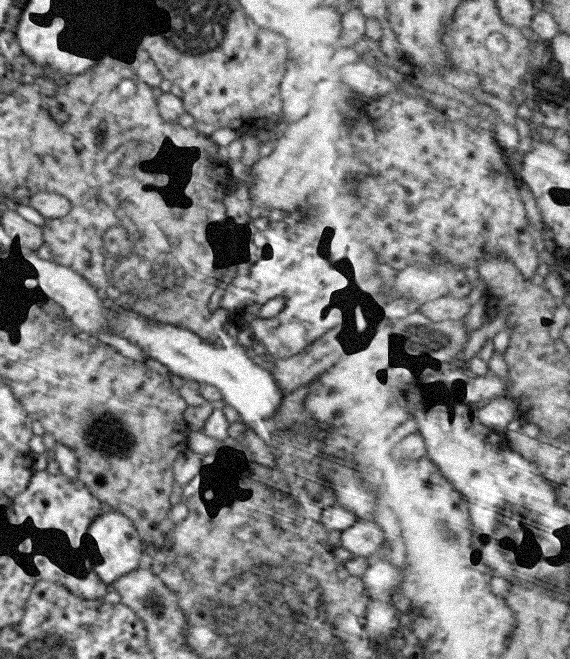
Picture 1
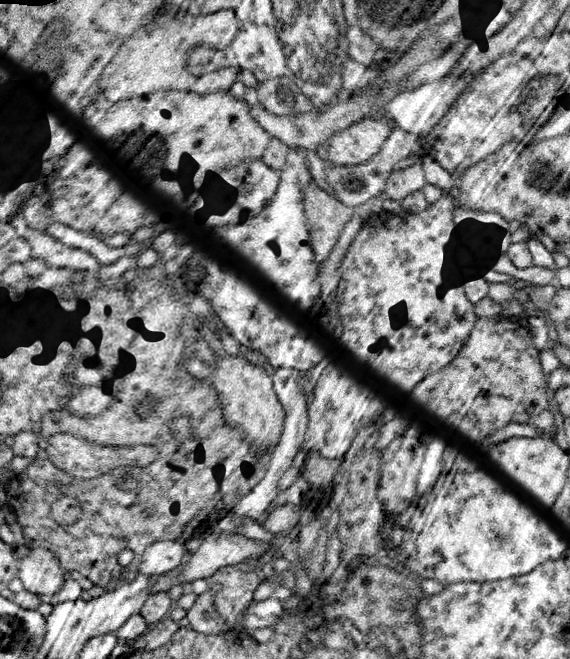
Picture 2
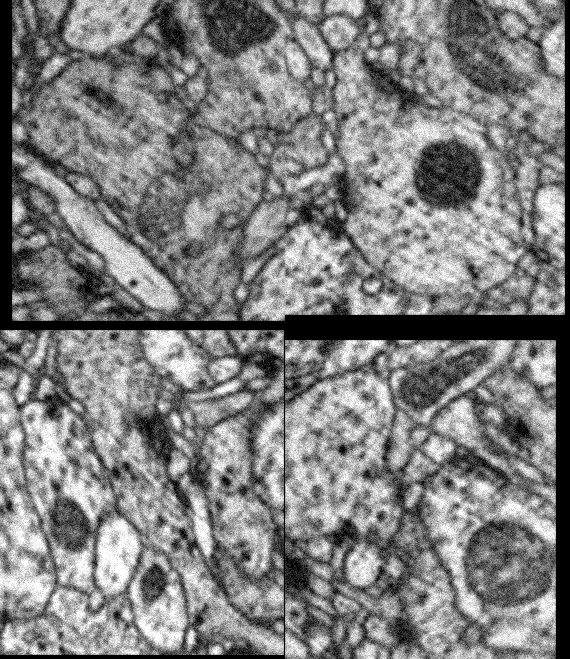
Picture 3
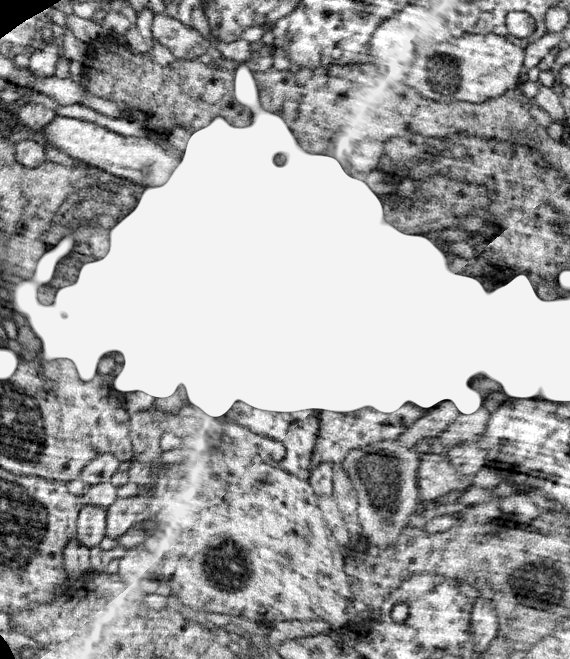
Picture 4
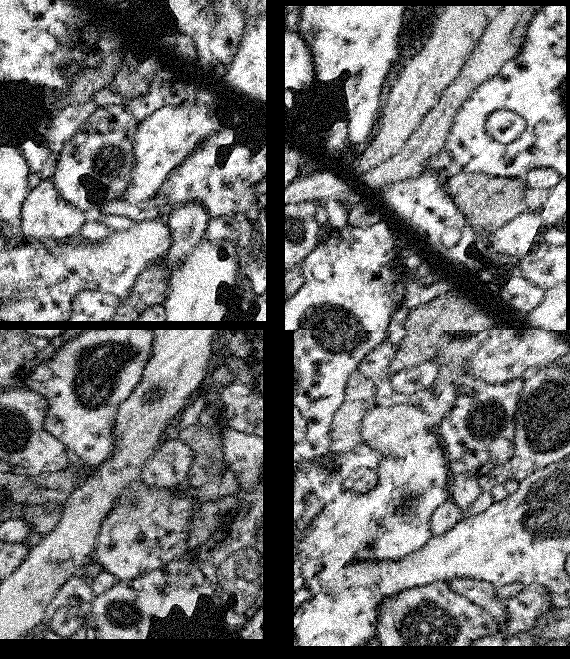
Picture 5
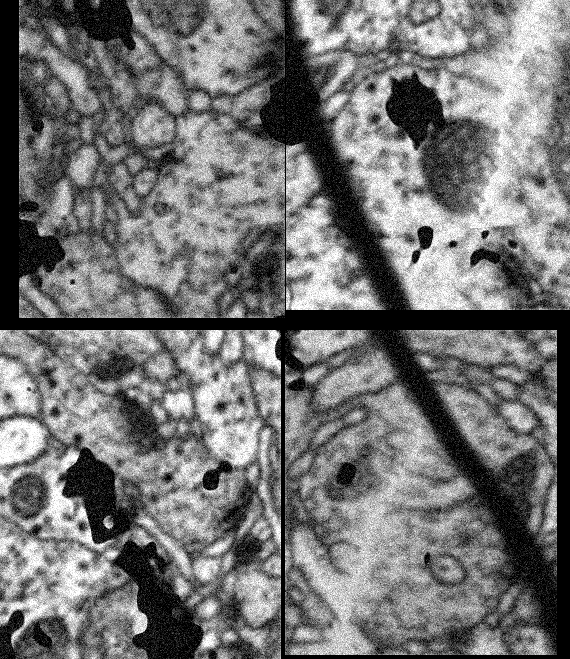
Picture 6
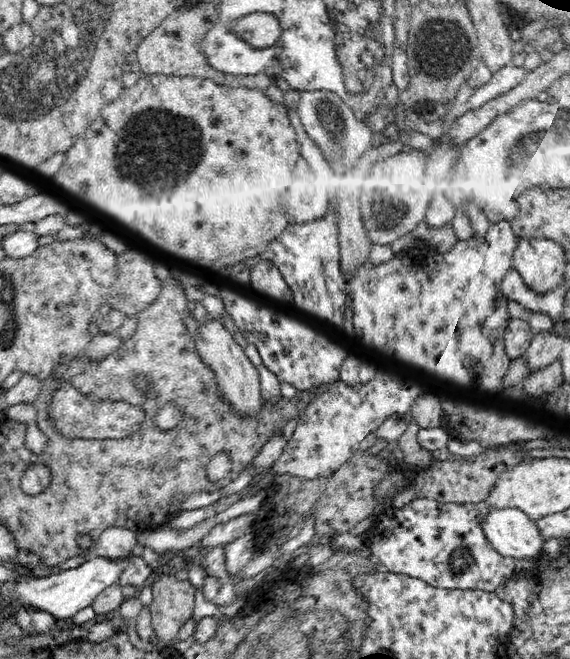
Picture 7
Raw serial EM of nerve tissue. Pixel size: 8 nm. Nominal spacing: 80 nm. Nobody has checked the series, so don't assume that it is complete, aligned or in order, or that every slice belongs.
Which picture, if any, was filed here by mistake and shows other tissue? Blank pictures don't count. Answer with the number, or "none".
5

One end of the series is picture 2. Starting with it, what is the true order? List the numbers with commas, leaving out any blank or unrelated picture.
2, 7, 6, 3, 4, 1

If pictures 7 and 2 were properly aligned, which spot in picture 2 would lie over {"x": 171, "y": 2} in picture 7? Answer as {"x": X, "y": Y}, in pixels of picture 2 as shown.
{"x": 130, "y": 25}

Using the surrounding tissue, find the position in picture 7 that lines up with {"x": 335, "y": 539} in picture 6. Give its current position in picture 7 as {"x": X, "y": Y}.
{"x": 127, "y": 524}

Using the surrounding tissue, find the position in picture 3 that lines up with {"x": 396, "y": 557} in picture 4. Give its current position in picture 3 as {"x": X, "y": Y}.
{"x": 491, "y": 354}

